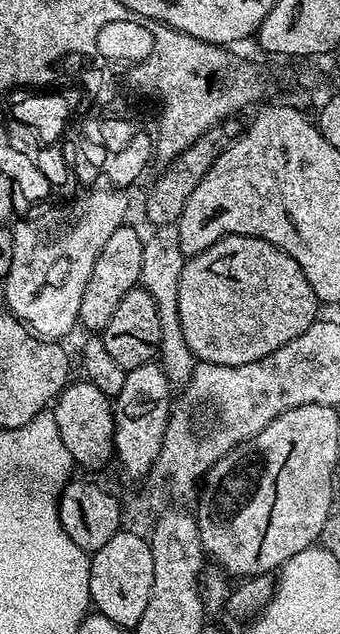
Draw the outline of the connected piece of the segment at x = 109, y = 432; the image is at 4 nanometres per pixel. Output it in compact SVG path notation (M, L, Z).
M76 380L68 383L52 404L56 430L60 430L64 447L79 469L102 468L115 459L114 406L111 397L101 393L89 380Z

